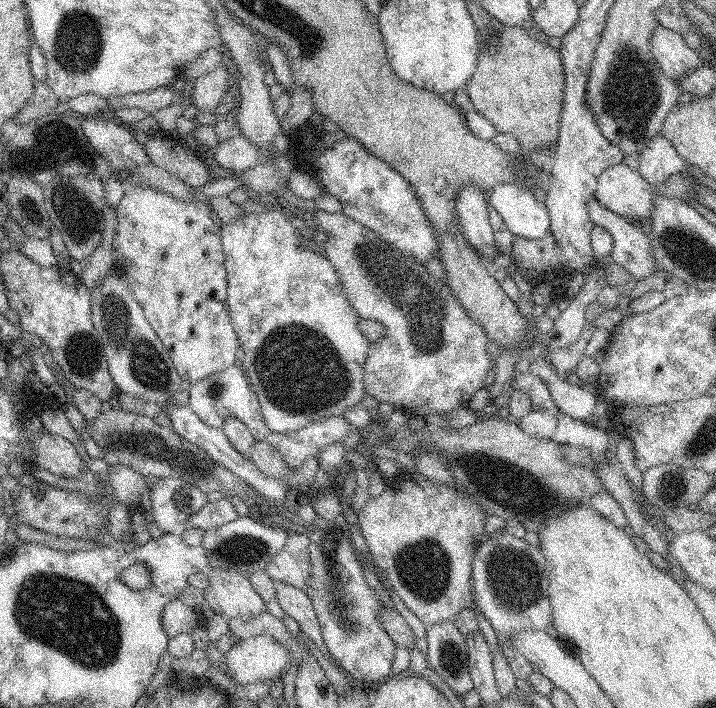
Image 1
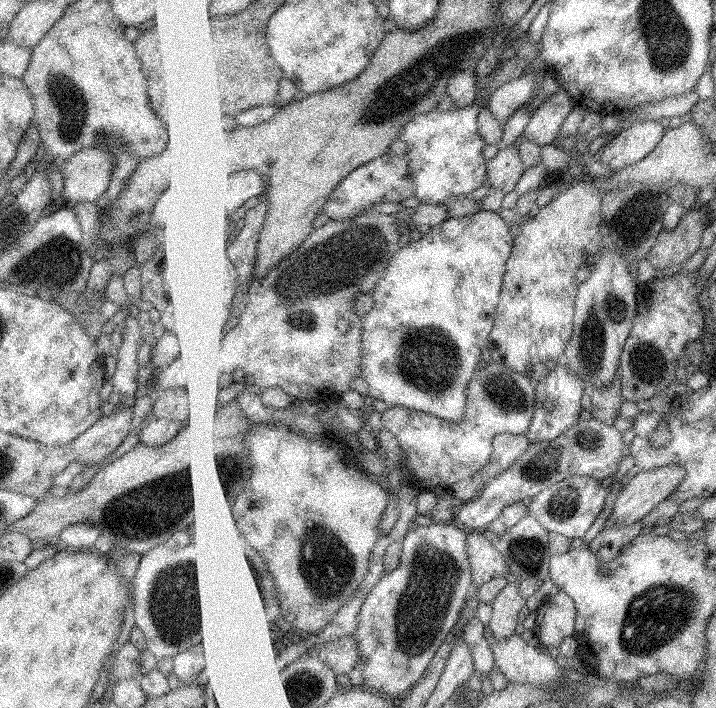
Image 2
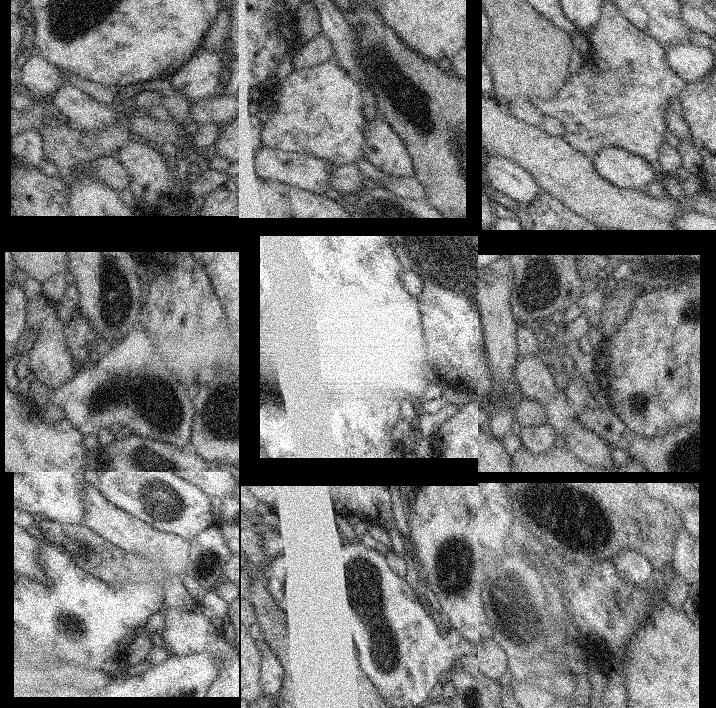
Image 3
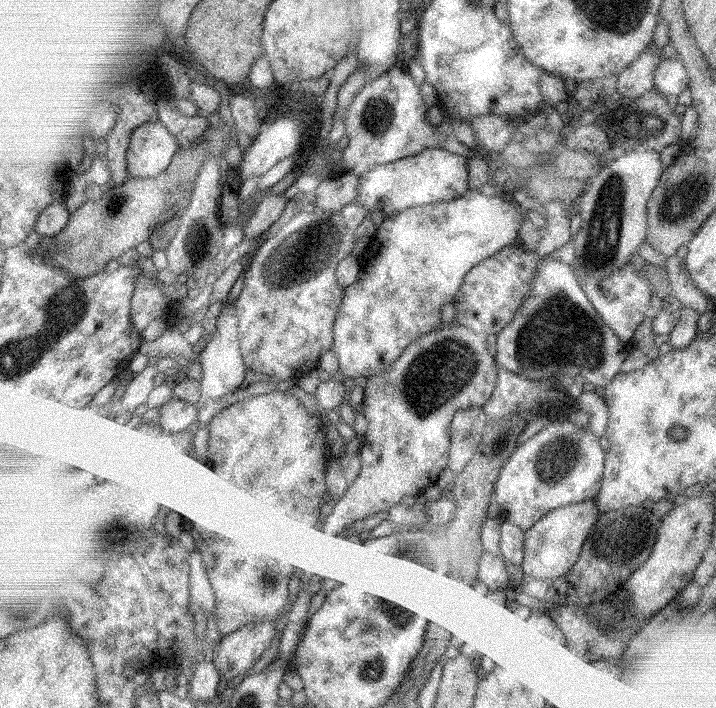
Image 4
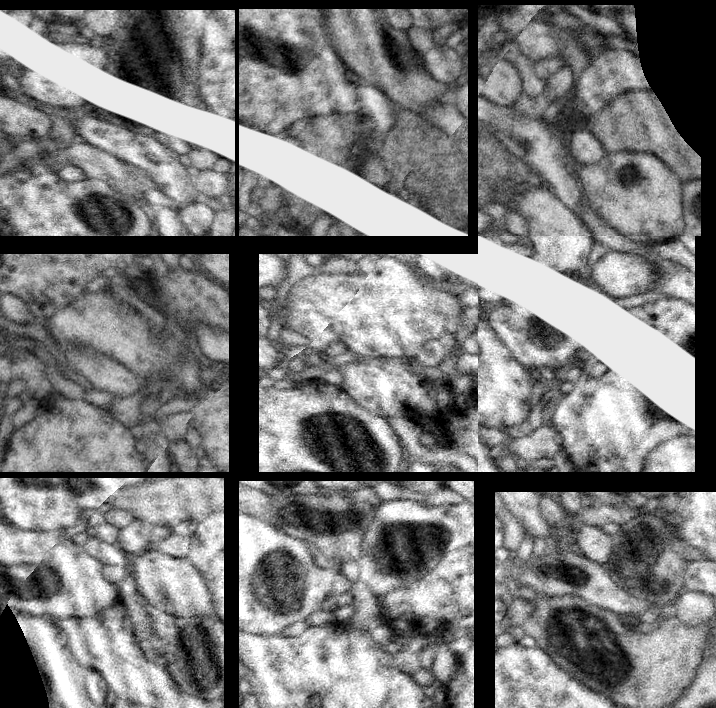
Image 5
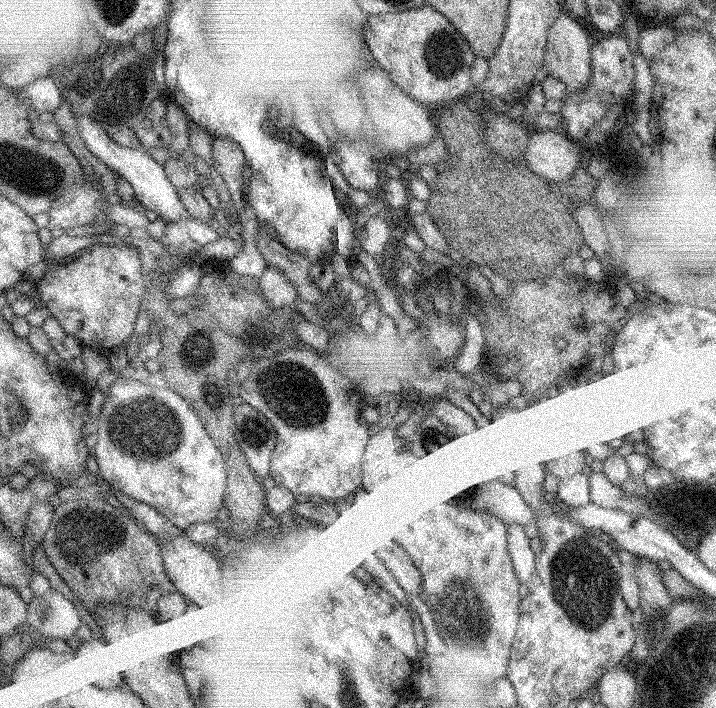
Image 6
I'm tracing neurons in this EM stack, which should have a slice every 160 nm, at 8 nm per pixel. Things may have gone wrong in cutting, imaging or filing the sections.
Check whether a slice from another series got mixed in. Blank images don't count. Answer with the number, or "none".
none

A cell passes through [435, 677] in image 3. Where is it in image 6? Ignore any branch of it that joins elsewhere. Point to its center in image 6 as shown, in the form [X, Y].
[353, 640]

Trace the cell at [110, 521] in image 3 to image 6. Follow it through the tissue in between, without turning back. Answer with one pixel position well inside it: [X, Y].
[193, 570]

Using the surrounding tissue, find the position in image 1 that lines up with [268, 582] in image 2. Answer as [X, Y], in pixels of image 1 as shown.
[479, 574]

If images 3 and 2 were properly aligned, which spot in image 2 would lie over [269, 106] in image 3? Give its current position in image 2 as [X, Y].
[488, 147]

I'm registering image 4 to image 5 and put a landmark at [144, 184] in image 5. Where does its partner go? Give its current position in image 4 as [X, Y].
[99, 512]

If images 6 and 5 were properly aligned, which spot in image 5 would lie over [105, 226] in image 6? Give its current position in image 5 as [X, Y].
[515, 583]

